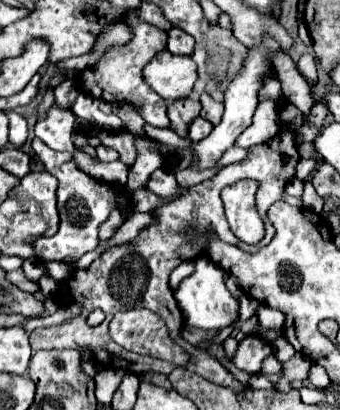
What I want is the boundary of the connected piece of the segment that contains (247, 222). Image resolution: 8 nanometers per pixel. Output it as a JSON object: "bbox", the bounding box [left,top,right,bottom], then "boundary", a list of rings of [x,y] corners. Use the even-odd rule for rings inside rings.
{"bbox":[220,180,264,244],"boundary":[[[242,180],[226,186],[220,194],[232,232],[246,244],[258,244],[264,238],[264,220],[254,206],[256,190],[258,182]]]}

